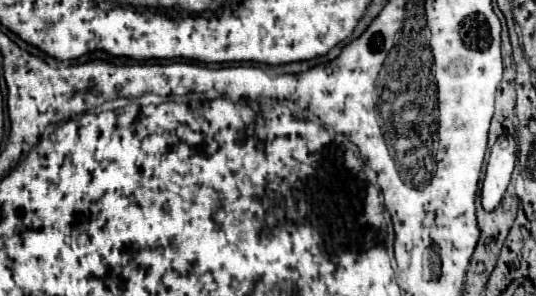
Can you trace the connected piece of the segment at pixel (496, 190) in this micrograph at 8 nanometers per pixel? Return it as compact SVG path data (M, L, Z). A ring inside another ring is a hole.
M503 135L495 141L491 149L491 157L481 187L481 201L485 211L493 211L503 199L513 167L515 167L515 141L511 135Z

